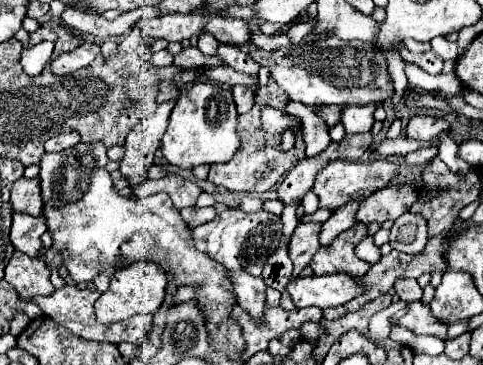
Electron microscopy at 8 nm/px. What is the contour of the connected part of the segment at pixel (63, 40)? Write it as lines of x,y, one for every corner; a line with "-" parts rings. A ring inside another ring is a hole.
47,22
47,24
43,24
39,30
31,32
31,42
29,42
29,46
35,46
35,44
39,44
39,42
43,42
43,40
51,40
51,42
55,44
53,56
63,54
63,52
67,52
67,50
73,50
73,48
77,48
77,46
83,42
83,38
81,38
79,34
73,34
71,30
67,30
65,26
61,26
61,24
57,24
57,22

